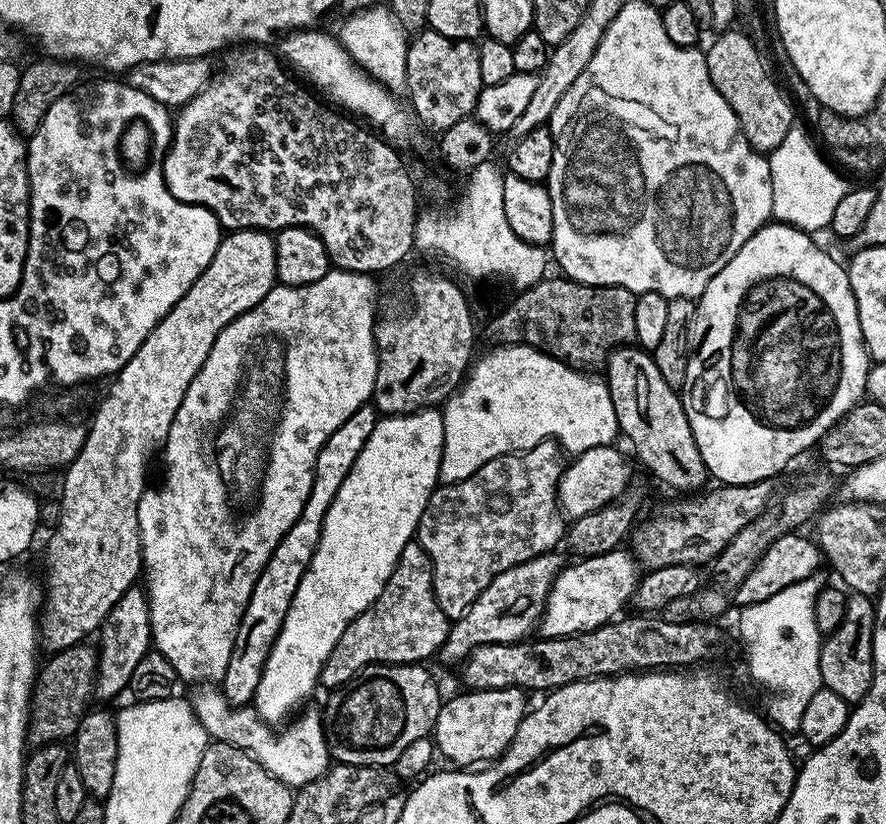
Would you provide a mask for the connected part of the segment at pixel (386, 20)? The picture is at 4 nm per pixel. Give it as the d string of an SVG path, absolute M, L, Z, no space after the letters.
M376 4L349 15L345 20L347 21L341 26L336 38L350 53L352 60L389 91L403 91L407 87L406 54L409 41L405 31L398 26L389 9L385 5Z

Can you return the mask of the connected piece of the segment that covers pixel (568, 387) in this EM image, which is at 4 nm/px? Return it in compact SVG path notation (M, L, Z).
M501 344L489 347L489 349L489 352L481 360L479 357L469 367L460 387L448 397L443 405L444 445L442 446L442 462L440 463L440 484L457 484L459 480L470 478L470 474L474 474L479 468L486 466L486 462L490 462L499 456L511 456L518 452L526 452L528 449L541 444L543 440L556 441L561 449L568 454L579 454L598 446L609 446L615 441L612 439L618 436L620 423L618 423L614 414L614 402L610 398L610 390L601 377L599 380L596 374L589 374L587 371L573 368L572 365L556 359L555 356L549 356L547 352L542 352L539 348L534 348L530 344Z

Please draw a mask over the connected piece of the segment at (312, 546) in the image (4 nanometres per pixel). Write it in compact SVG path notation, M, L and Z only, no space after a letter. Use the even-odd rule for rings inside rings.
M371 403L358 406L358 410L354 410L354 414L350 414L350 418L346 418L346 422L342 422L342 426L338 426L338 430L330 434L330 438L326 438L322 450L318 450L310 498L306 498L306 506L302 506L302 514L298 514L294 526L290 526L282 542L274 546L270 562L266 562L258 582L254 582L254 594L250 594L250 602L238 626L234 650L230 650L230 663L226 665L226 674L222 681L224 699L229 705L248 706L253 703L272 644L278 638L280 627L286 618L286 610L290 610L290 602L298 590L298 582L306 574L314 558L314 550L318 550L322 526L334 502L334 494L338 494L338 486L346 482L346 474L350 474L358 454L362 454L362 446L366 446L366 438L370 438L377 419L378 413Z

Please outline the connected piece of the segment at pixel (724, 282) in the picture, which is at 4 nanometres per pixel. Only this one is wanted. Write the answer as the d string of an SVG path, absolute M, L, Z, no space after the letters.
M769 222L759 228L738 254L710 278L706 290L698 297L696 321L692 327L692 343L694 351L688 357L686 366L686 382L682 389L684 409L690 422L690 430L694 430L694 442L698 442L698 450L702 454L702 462L708 467L708 475L721 485L757 484L759 480L772 480L791 462L795 456L803 454L807 448L815 449L820 439L844 417L844 415L865 399L868 387L868 370L870 357L862 330L858 322L858 306L854 294L850 290L848 269L839 264L828 252L823 252L815 244L813 237L800 228L792 228L788 224Z

